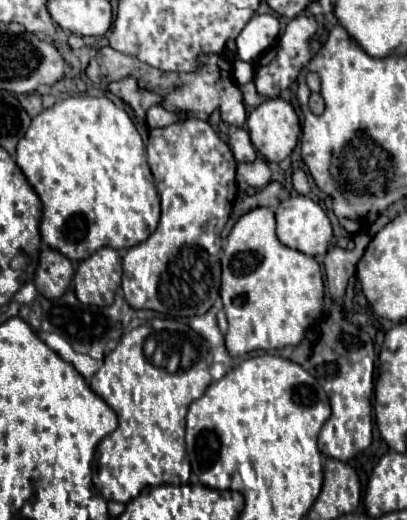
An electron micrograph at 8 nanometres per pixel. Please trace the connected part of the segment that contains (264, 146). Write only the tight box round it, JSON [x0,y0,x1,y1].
[247,98,301,162]

